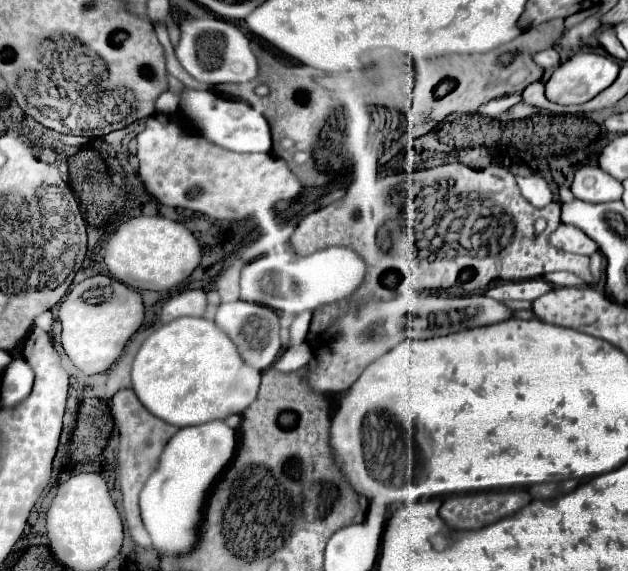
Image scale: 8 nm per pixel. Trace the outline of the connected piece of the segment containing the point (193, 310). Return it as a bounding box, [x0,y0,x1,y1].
[161,289,207,323]

